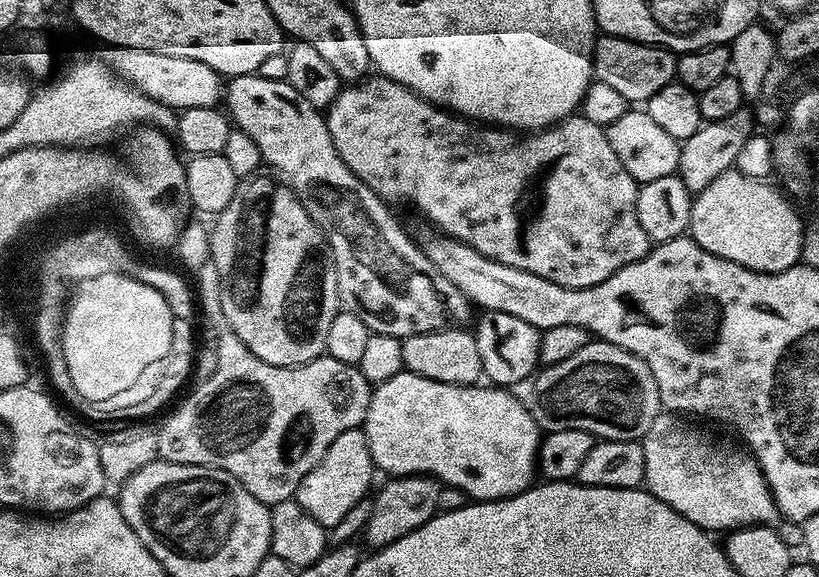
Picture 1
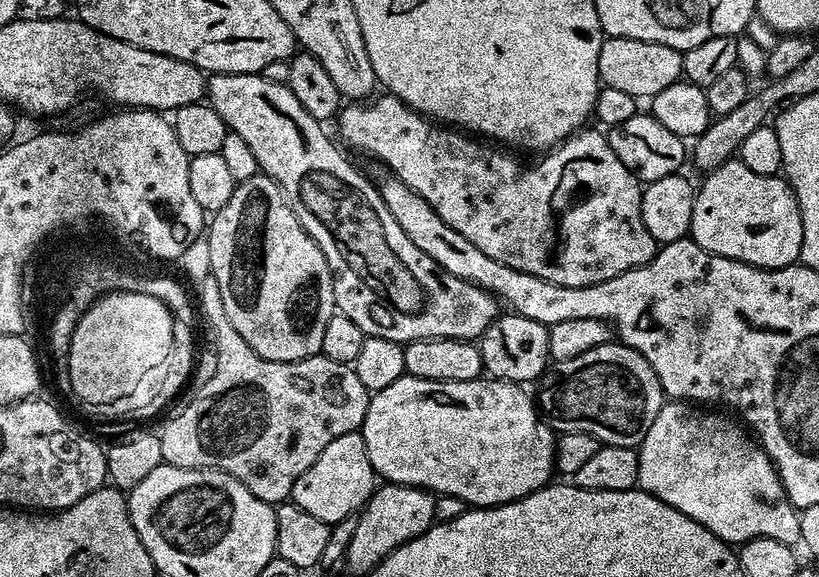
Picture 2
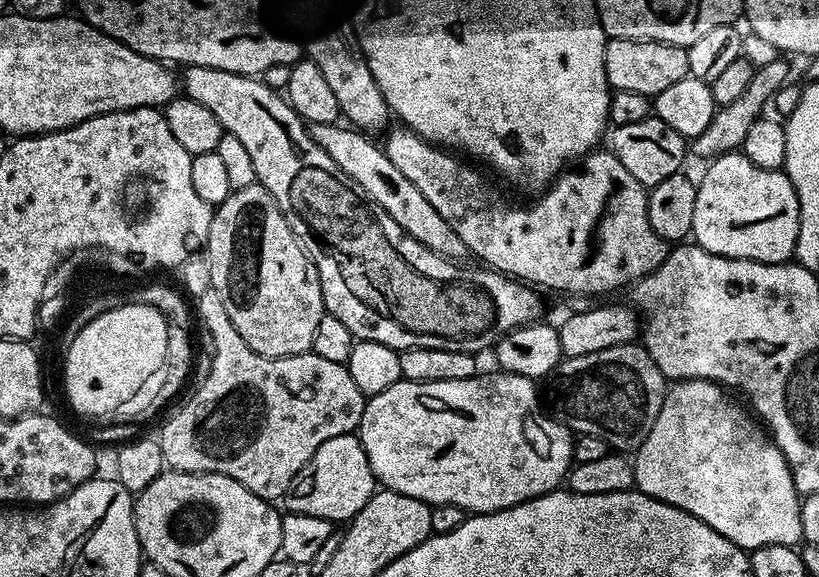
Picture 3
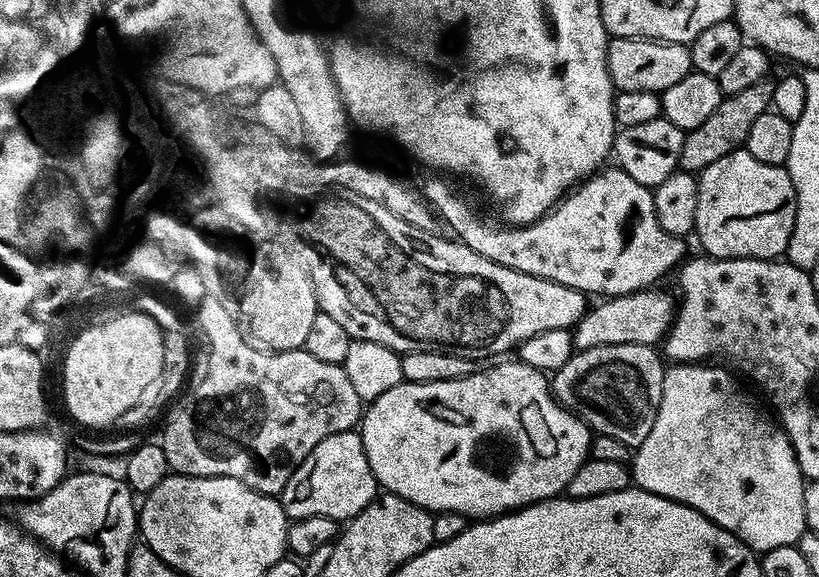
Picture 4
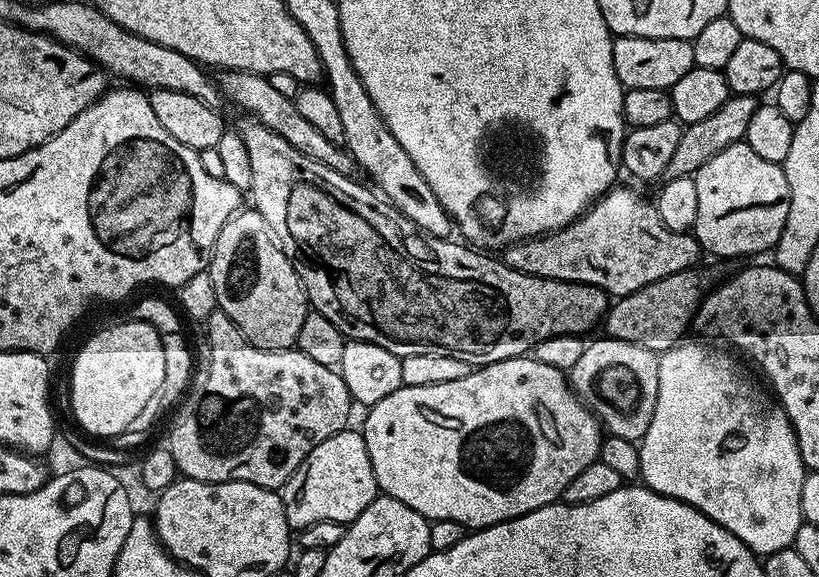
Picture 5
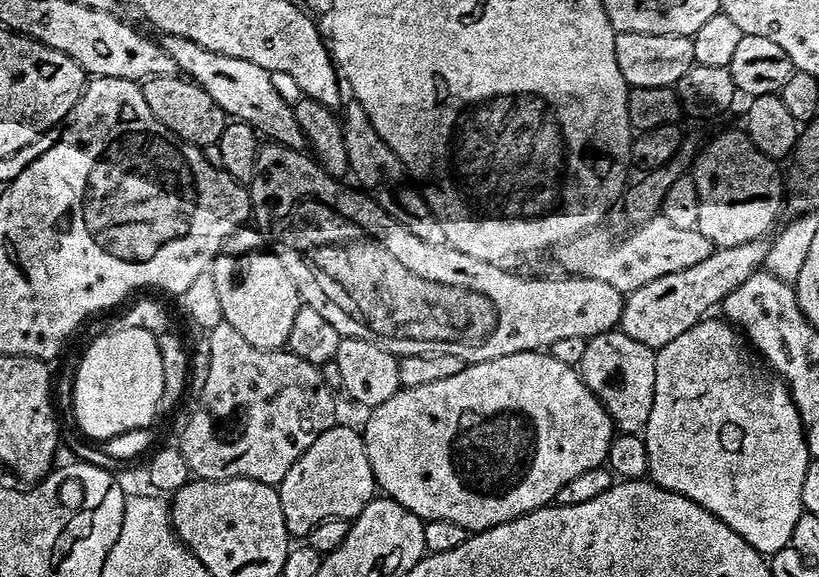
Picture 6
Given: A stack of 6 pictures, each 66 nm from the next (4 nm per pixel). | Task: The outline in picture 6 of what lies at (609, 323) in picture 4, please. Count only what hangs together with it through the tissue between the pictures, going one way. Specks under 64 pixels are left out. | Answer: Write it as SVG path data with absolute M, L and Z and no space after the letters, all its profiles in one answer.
M761 238L742 242L742 246L713 247L710 258L675 274L662 274L662 278L654 278L654 282L646 282L646 286L638 286L638 290L624 297L619 331L653 350L666 346L666 342L674 342L674 338L686 334L690 326L705 319L715 304L716 307L723 305L725 298L734 294L746 278L763 269L768 245L769 241Z

